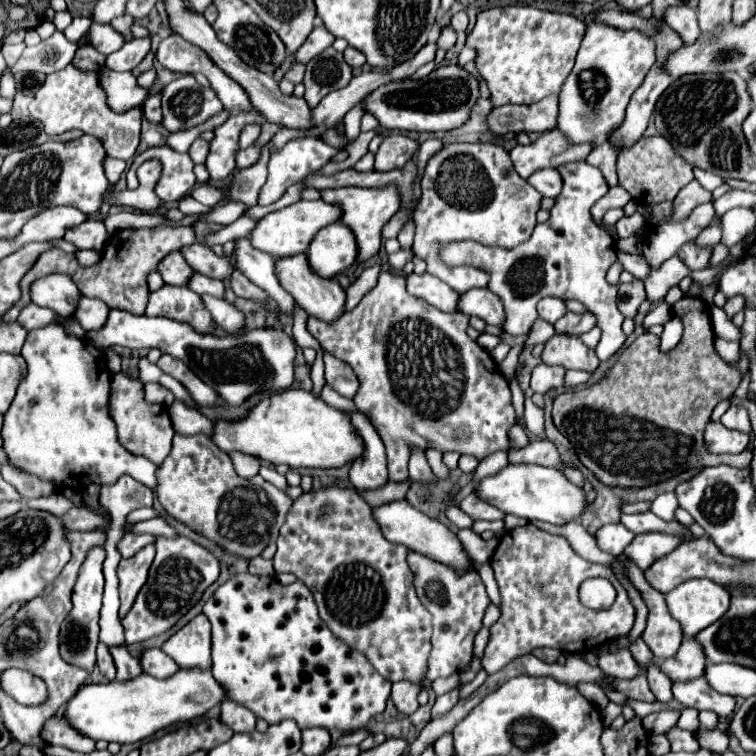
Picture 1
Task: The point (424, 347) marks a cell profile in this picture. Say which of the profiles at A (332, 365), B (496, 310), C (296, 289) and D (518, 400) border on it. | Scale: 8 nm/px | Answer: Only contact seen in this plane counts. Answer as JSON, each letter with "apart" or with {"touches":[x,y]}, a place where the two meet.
{"A":{"touches":[348,365]},"B":{"touches":[463,313]},"C":{"touches":[326,321]},"D":{"touches":[511,399]}}

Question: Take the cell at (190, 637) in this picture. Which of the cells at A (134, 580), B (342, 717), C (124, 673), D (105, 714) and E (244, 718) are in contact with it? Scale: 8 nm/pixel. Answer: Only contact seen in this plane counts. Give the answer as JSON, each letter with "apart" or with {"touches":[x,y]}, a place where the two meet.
{"A":"apart","B":{"touches":[211,637]},"C":"apart","D":{"touches":[196,666]},"E":"apart"}

